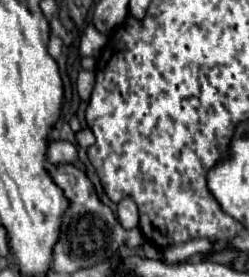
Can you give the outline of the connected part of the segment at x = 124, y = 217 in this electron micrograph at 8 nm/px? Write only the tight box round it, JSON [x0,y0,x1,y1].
[118,197,138,229]

